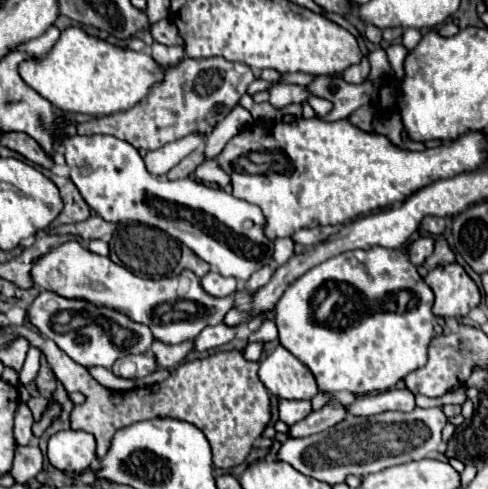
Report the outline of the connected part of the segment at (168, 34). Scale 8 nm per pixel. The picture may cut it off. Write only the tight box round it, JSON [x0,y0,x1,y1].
[152,20,182,46]

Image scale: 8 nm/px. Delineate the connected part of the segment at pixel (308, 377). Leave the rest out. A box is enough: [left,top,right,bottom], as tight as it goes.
[258,346,318,400]

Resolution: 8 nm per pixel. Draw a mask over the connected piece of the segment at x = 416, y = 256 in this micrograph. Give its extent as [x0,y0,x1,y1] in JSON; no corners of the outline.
[410,236,434,266]

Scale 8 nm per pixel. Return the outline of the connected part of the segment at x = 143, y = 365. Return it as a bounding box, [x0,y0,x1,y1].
[112,354,160,378]

